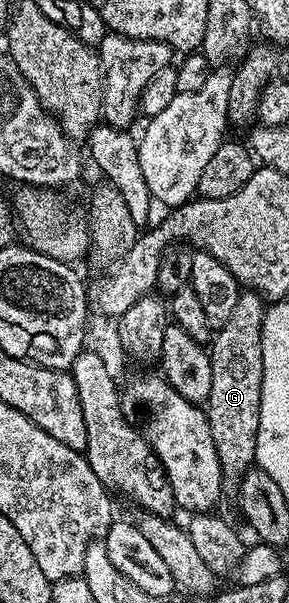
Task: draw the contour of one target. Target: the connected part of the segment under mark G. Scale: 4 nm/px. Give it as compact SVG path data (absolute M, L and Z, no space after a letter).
M239 292L236 307L224 327L209 342L212 363L212 391L205 403L212 443L220 459L222 487L227 494L237 494L238 485L247 469L255 464L256 435L260 427L260 391L264 379L262 358L262 324L268 308L258 293Z

